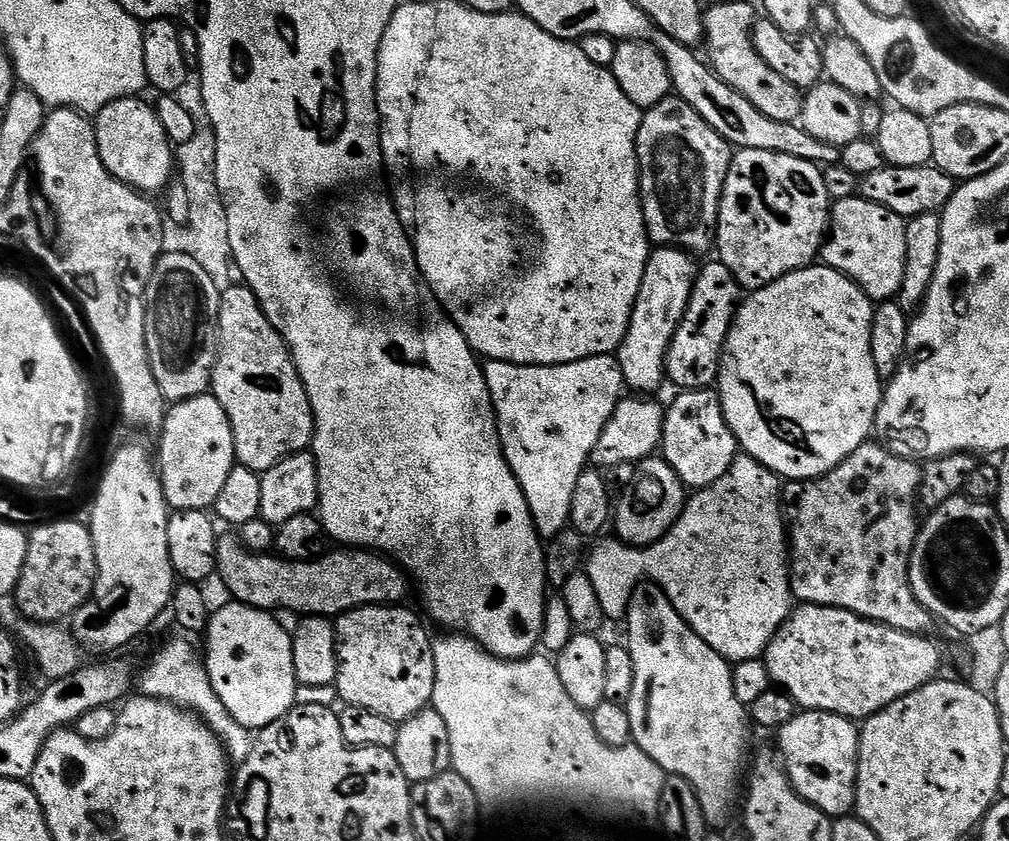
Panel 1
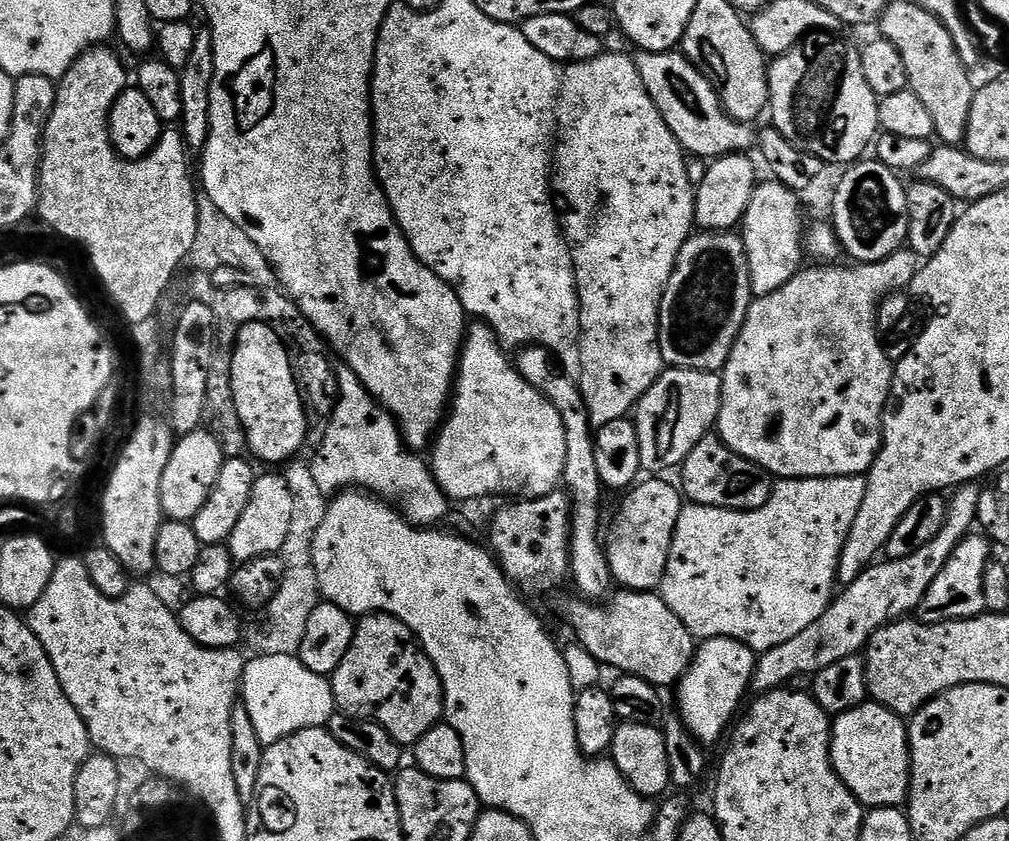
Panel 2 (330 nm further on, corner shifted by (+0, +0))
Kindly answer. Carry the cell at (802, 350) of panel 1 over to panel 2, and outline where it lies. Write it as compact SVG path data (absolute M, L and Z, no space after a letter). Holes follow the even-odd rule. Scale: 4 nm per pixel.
M901 250L882 258L876 264L857 263L856 268L832 268L836 266L805 267L797 272L796 277L786 286L774 290L774 294L753 299L746 322L734 342L734 350L730 350L730 358L724 363L720 381L722 382L722 402L720 403L720 419L718 435L725 446L734 450L742 458L762 466L776 478L807 478L809 476L864 476L876 456L880 453L882 425L884 414L892 391L894 364L884 353L878 335L878 309L889 296L907 289L922 264L910 250Z

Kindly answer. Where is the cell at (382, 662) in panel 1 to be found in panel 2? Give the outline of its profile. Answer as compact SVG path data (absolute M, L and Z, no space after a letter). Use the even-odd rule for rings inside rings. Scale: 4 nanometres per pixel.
M384 612L359 617L350 650L346 650L346 658L342 658L330 681L339 711L348 716L357 716L359 720L374 721L386 729L401 746L415 746L422 734L426 734L426 730L441 723L444 715L444 687L431 658L425 654L419 640L403 622Z

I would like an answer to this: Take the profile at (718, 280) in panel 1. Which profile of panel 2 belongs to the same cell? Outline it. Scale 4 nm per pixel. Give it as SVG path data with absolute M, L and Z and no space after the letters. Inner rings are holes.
M697 231L688 237L676 259L670 282L660 303L660 353L665 365L719 373L734 350L734 342L746 322L748 307L753 302L750 266L746 258L744 237L739 231Z

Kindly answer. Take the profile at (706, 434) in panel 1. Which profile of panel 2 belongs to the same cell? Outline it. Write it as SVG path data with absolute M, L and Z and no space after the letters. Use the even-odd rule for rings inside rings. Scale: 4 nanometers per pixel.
M716 434L704 436L702 442L690 450L678 469L678 475L679 487L691 503L735 512L749 512L766 506L774 483L772 473L730 450Z

